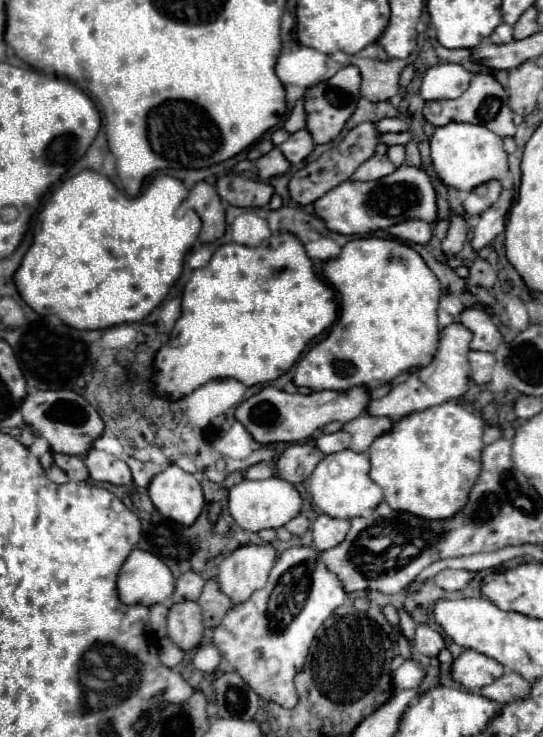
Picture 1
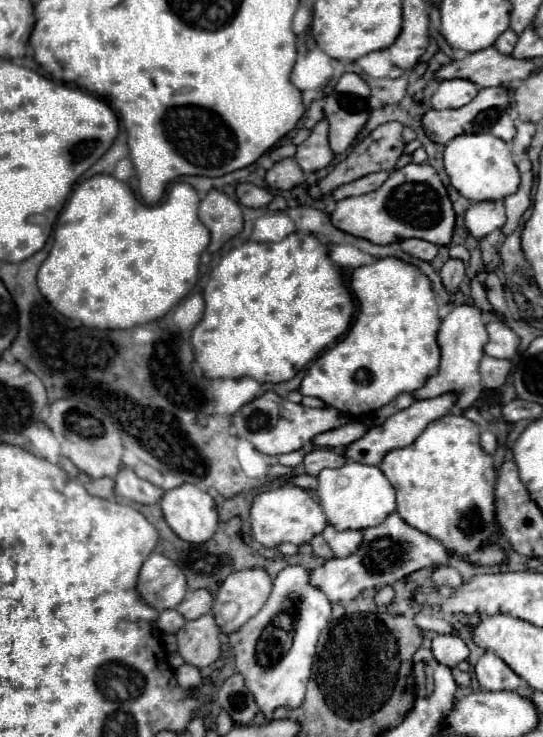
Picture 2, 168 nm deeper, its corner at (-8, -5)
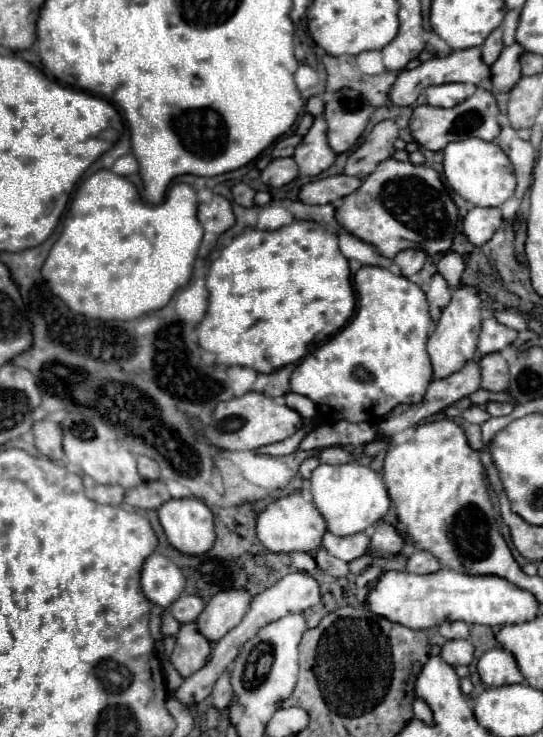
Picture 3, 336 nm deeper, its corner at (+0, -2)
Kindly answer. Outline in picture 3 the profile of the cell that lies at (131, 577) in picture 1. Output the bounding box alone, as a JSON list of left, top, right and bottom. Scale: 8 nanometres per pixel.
[141,552,185,608]

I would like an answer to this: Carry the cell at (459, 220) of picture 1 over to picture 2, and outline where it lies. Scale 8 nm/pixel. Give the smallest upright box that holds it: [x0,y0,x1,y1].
[441,259,465,291]

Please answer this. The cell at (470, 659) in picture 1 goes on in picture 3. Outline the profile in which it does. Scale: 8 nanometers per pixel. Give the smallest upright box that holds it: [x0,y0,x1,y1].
[477,648,525,686]

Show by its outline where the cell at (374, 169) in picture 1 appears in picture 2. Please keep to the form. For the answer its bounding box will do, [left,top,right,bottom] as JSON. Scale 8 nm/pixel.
[333,171,389,201]

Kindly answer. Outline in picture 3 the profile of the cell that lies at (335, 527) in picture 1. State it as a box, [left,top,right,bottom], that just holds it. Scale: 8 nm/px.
[323,532,369,562]

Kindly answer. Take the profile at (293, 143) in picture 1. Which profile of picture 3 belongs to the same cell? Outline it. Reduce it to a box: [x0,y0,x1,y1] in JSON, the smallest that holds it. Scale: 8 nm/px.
[293,118,337,176]

